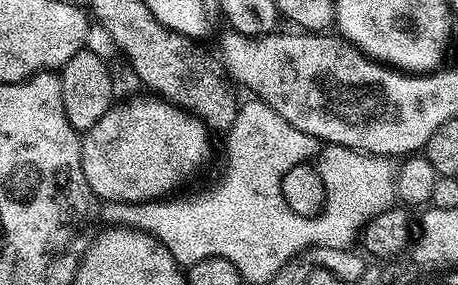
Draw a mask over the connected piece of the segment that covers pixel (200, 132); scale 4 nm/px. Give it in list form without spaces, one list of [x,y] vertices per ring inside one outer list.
[[[158,99],[131,100],[128,104],[112,106],[94,126],[81,136],[81,162],[85,182],[100,201],[141,203],[162,197],[190,168],[195,168],[207,156],[211,144],[207,141],[208,129],[188,113]]]

